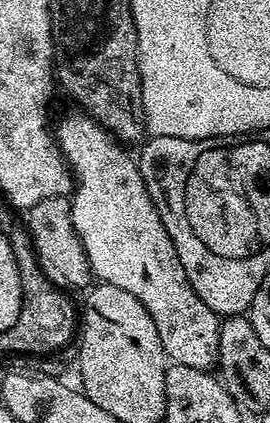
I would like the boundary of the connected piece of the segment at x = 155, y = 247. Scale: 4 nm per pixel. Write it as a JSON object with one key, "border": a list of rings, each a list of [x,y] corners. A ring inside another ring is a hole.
{"border":[[[78,113],[79,115],[67,115],[59,123],[59,131],[57,127],[57,142],[60,151],[63,152],[64,159],[73,168],[73,179],[77,186],[73,191],[71,199],[71,216],[73,217],[73,225],[75,232],[79,234],[79,240],[83,243],[83,248],[87,254],[87,260],[91,266],[91,274],[96,280],[108,283],[109,285],[117,285],[117,289],[125,289],[125,293],[133,293],[133,297],[137,297],[137,301],[141,301],[141,305],[145,305],[145,309],[149,313],[149,317],[153,317],[153,325],[157,325],[157,333],[161,337],[161,345],[163,352],[167,354],[168,360],[172,364],[180,363],[186,367],[192,367],[198,371],[211,371],[219,361],[219,325],[220,316],[214,315],[209,309],[209,305],[205,305],[205,301],[201,301],[201,297],[197,297],[197,293],[193,293],[193,289],[189,285],[189,281],[185,277],[185,269],[181,269],[181,257],[177,257],[177,249],[173,245],[173,241],[169,237],[169,233],[165,229],[165,225],[161,221],[161,217],[157,213],[157,209],[153,205],[153,201],[147,192],[145,181],[139,172],[139,164],[134,158],[131,159],[126,155],[124,148],[121,146],[115,136],[110,135],[107,130],[95,119],[86,113]]]}

